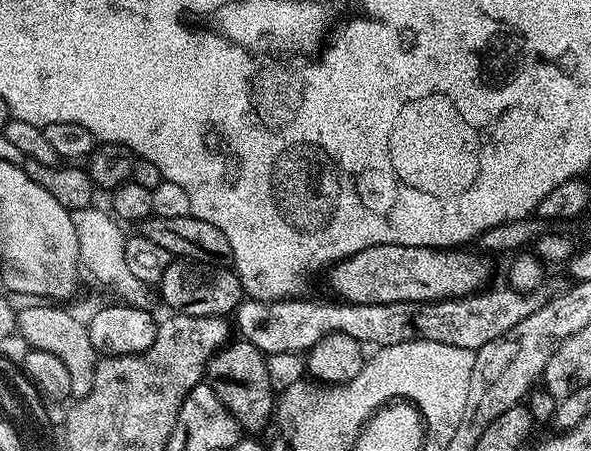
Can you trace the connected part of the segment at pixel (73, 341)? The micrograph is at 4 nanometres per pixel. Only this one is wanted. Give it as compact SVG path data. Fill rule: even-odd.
M42 305L46 307L26 307L17 312L16 327L27 339L33 350L44 350L55 354L64 363L72 381L72 396L75 400L88 397L92 393L92 385L96 381L96 365L99 354L92 345L92 337L88 337L88 329L83 320L78 320L70 311L65 311L62 305Z

